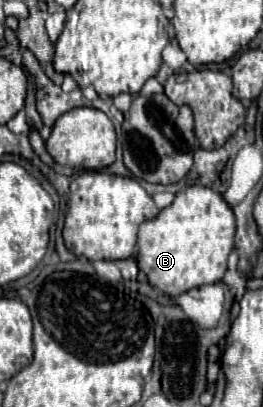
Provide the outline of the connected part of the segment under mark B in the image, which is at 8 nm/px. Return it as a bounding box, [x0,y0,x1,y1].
[139,186,235,298]

